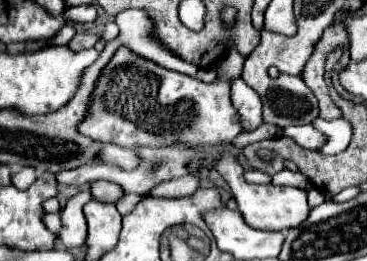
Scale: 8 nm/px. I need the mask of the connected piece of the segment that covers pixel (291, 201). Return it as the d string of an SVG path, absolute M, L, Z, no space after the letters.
M221 149L213 169L217 173L223 175L223 179L229 183L231 187L231 195L237 201L237 211L243 215L245 223L251 225L253 229L267 229L267 231L285 231L289 227L297 227L299 223L303 223L303 219L307 219L307 195L303 189L295 189L295 187L277 187L277 185L251 185L243 179L243 167L235 161L235 157Z

